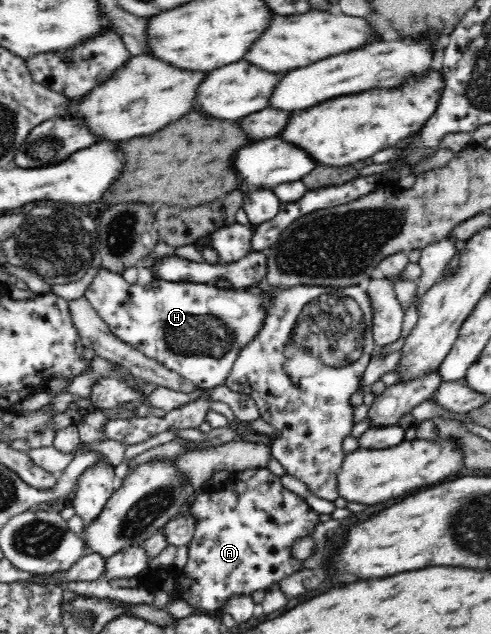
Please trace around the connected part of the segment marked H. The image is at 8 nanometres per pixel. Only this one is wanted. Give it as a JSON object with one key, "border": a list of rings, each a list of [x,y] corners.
{"border":[[[98,266],[92,283],[84,291],[84,297],[116,337],[146,357],[163,363],[201,390],[210,390],[224,383],[240,351],[248,347],[262,329],[271,302],[271,295],[257,287],[228,289],[214,284],[172,282],[158,278],[146,278],[130,284],[121,274],[101,266]]]}

